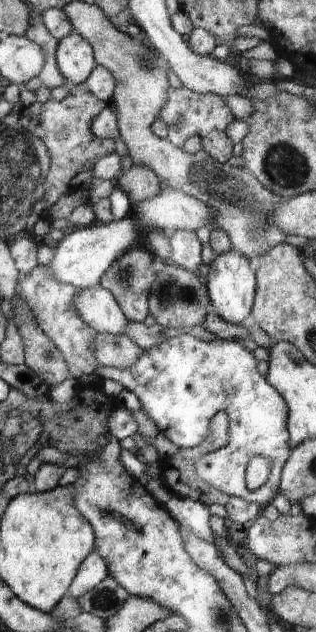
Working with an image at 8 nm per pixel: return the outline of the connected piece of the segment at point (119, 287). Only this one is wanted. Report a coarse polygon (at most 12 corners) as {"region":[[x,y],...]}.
{"region":[[124,253],[102,275],[129,321],[143,323],[156,256]]}

